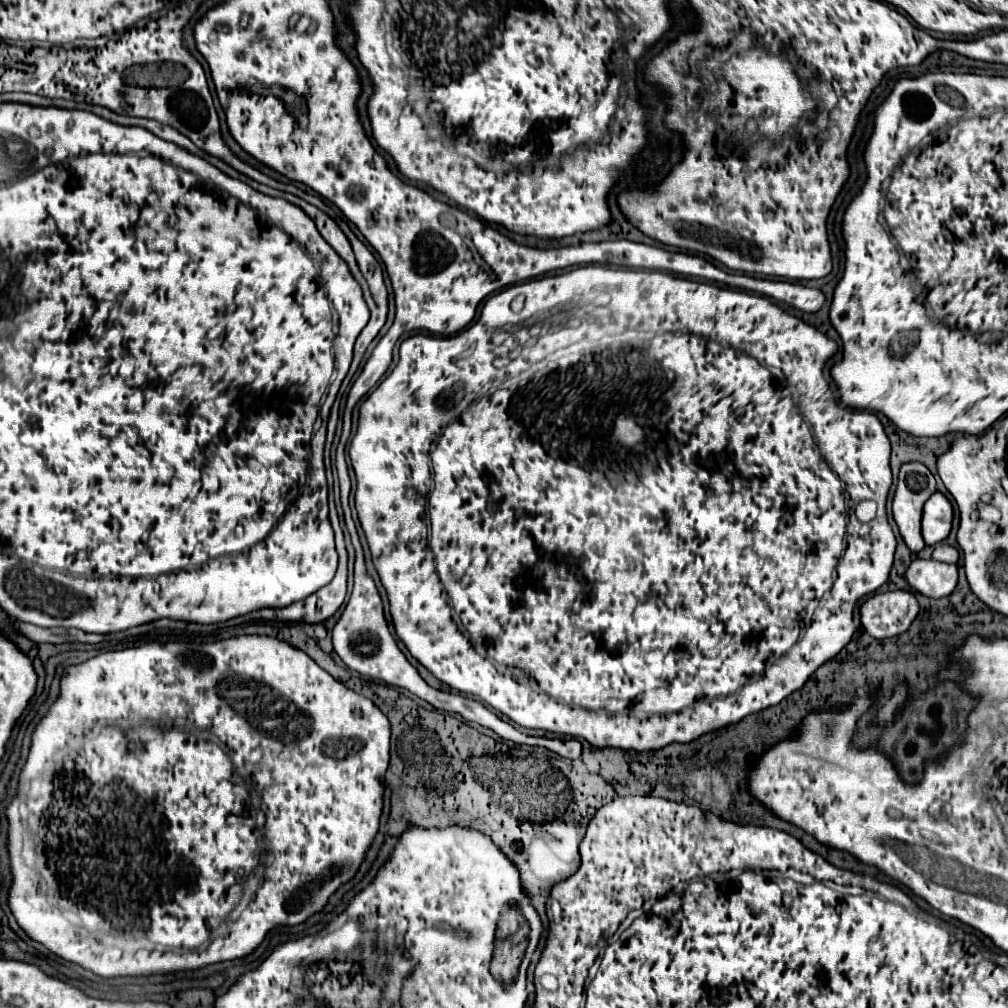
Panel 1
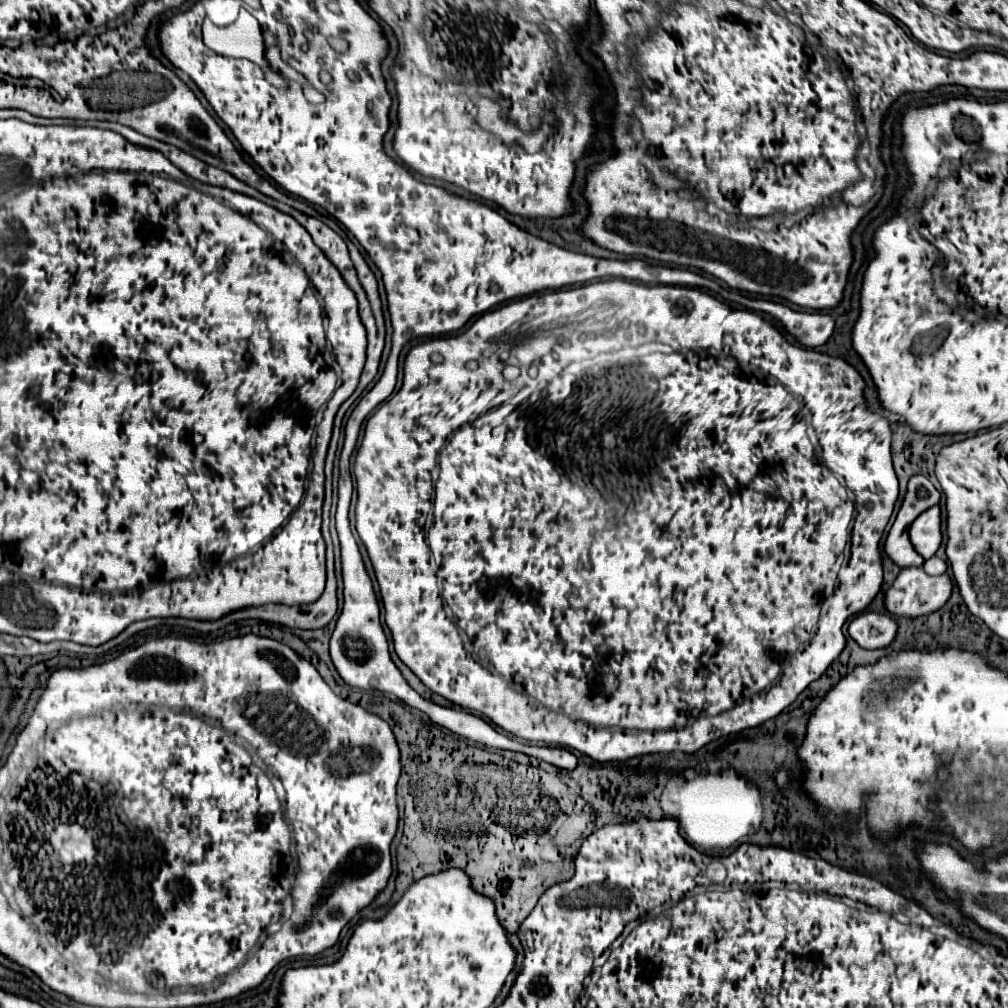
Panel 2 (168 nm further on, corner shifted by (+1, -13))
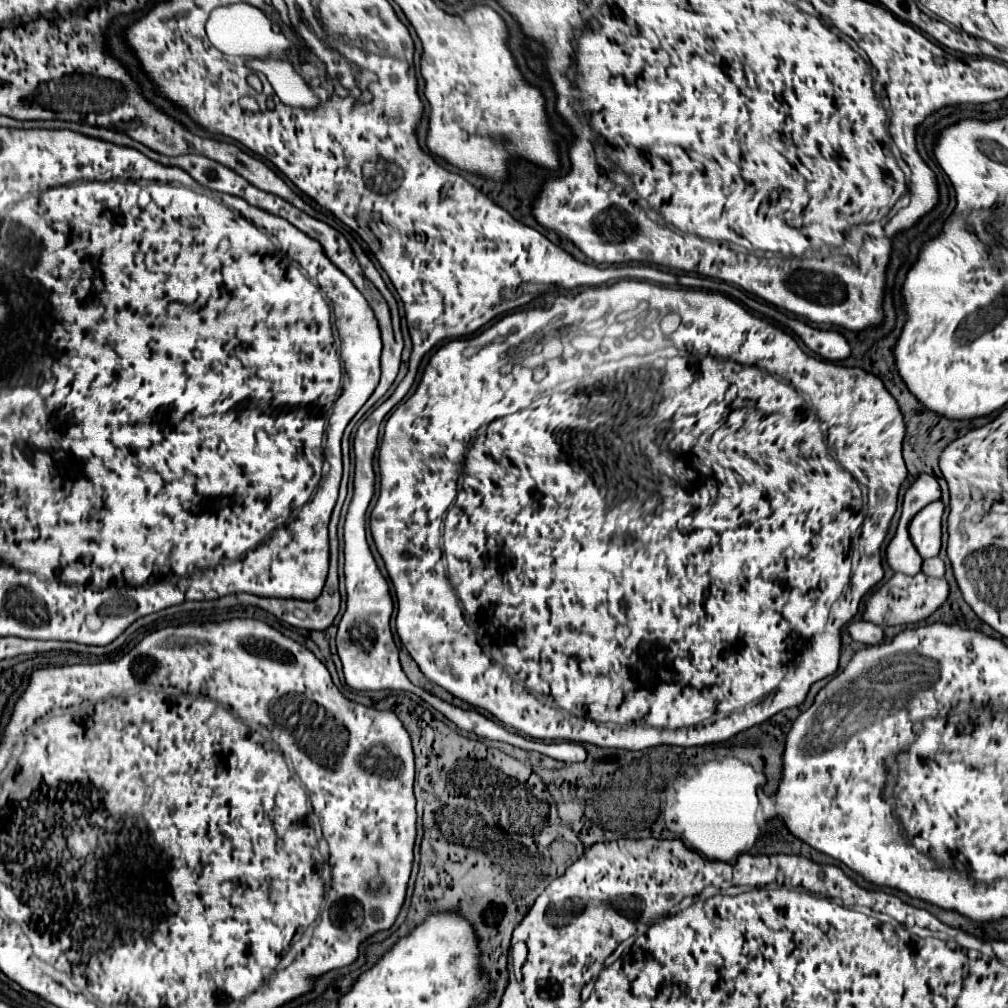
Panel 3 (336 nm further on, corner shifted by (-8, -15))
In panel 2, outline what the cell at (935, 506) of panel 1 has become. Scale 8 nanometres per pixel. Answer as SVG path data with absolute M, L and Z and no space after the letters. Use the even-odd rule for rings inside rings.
M938 506L928 508L912 522L910 540L920 556L930 558L936 554L942 544L942 518Z

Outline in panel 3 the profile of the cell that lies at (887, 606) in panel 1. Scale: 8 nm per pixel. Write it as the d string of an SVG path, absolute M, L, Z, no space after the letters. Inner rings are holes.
M851 622L847 626L847 632L849 636L855 640L855 642L861 642L861 644L879 644L883 640L883 630L871 622Z

